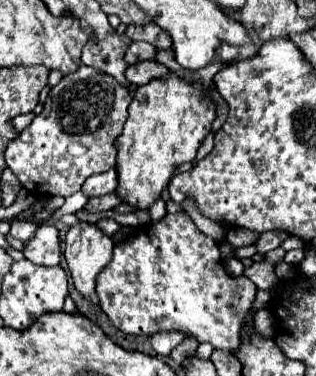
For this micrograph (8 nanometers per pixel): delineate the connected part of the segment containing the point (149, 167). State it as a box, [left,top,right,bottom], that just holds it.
[117,72,215,210]

